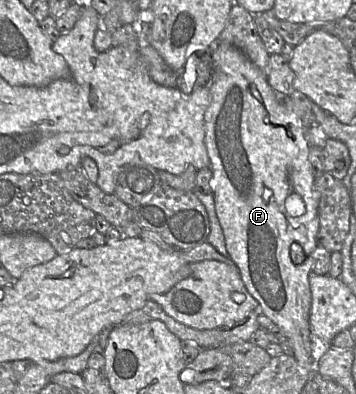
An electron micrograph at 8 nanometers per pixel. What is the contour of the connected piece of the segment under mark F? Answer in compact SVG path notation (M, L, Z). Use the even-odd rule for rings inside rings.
M217 42L212 49L213 56L213 75L211 91L211 102L205 115L205 145L210 159L210 168L213 172L211 179L212 194L215 201L216 215L219 219L221 228L224 233L225 243L229 258L237 266L245 287L249 293L258 301L260 313L269 317L288 337L294 349L294 357L298 364L308 373L308 376L317 373L318 347L312 335L310 327L310 310L311 310L311 289L309 283L309 275L312 272L314 258L311 256L318 245L319 231L319 194L315 189L315 176L312 173L309 162L310 146L305 139L305 128L299 116L286 107L278 94L270 87L261 71L235 46L228 43ZM294 243L299 244L306 254L306 259L301 264L295 264L291 256L291 247Z

